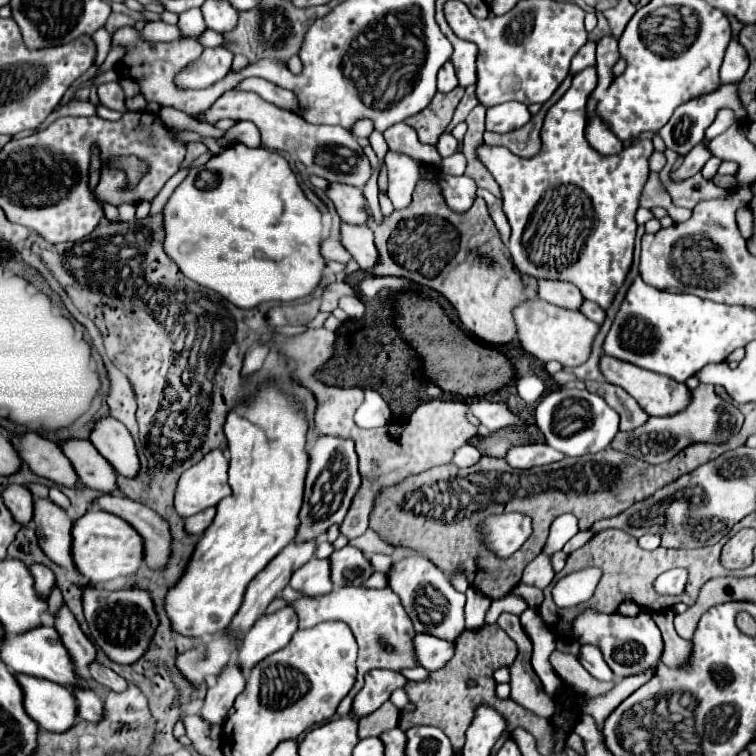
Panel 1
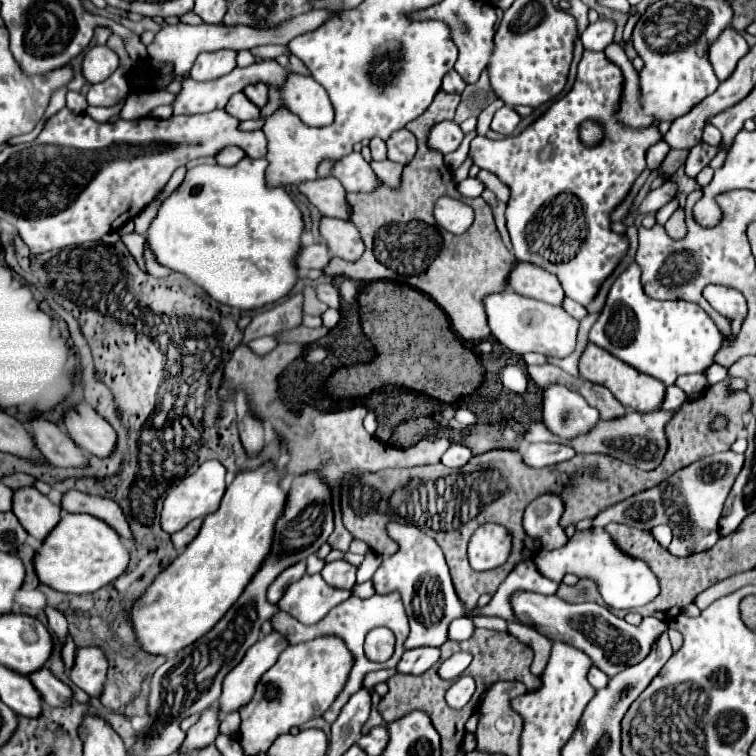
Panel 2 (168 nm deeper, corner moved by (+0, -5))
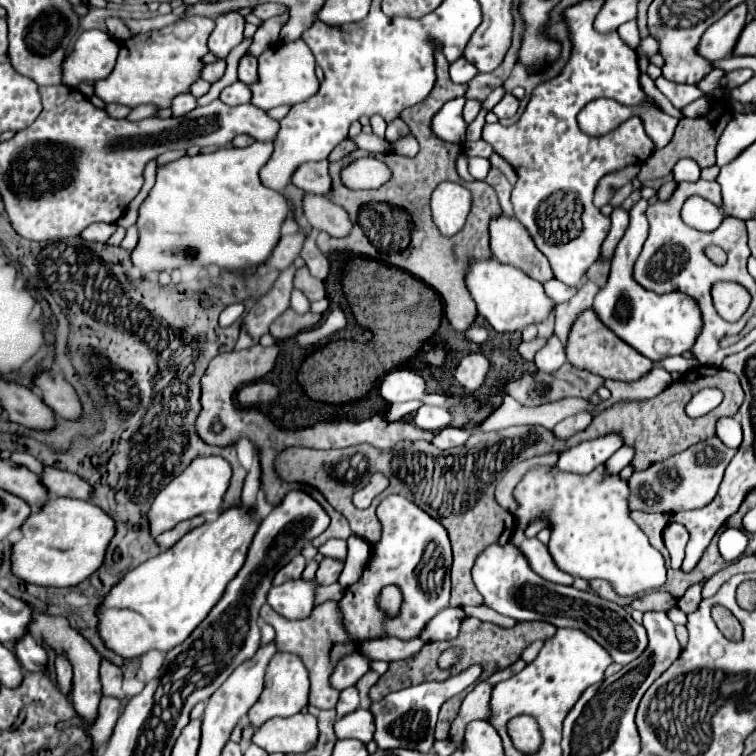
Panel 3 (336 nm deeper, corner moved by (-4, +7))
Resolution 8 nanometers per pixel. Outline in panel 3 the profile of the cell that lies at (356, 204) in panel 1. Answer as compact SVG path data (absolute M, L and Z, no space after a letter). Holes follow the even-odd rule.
M328 160L320 162L304 162L292 174L292 184L304 192L312 194L328 194L330 176L328 176Z

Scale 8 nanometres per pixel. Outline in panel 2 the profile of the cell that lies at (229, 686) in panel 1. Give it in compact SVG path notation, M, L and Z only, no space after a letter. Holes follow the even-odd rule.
M214 704L206 708L200 720L188 730L186 740L184 740L184 752L192 752L192 750L212 744L218 734L220 734L220 706Z

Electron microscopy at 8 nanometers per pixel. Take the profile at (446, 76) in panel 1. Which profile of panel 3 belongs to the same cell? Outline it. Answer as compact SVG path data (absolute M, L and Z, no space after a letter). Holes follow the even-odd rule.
M460 58L456 60L454 64L450 64L450 78L458 84L464 84L464 82L470 82L474 76L478 74L476 66L472 66L468 60Z

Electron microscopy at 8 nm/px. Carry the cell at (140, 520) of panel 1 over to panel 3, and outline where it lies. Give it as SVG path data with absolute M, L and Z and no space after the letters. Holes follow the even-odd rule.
M44 466L40 474L40 482L50 496L68 496L78 500L88 500L90 496L90 488L88 484L84 484L84 480L80 480L80 476L52 466Z

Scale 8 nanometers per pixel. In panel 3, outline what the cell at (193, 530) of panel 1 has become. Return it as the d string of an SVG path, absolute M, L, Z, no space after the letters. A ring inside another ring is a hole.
M196 516L196 518L188 520L188 522L180 522L176 528L172 528L172 530L168 530L168 532L156 536L156 544L160 546L160 550L168 550L168 548L174 546L186 532L190 532L190 530L194 530L194 528L198 528L198 526L202 526L204 520L206 520L204 516Z

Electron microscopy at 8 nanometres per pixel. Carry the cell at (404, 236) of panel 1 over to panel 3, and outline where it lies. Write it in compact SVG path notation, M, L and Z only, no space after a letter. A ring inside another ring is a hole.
M438 50L434 54L434 58L436 58L436 84L434 84L432 92L420 104L416 104L400 114L400 118L408 124L412 136L416 136L416 140L420 142L418 156L408 160L400 154L388 154L388 152L376 154L382 162L386 162L394 170L394 176L388 184L384 184L378 190L358 190L358 192L342 186L340 170L342 170L342 164L348 164L348 158L368 156L368 152L356 150L356 152L348 154L346 158L332 162L330 164L332 190L330 190L328 198L348 212L348 216L352 220L352 230L344 238L332 238L326 232L318 232L316 242L320 244L320 250L324 254L330 254L334 250L350 250L354 254L362 254L362 256L398 266L398 268L418 276L420 280L430 284L444 300L444 316L448 318L450 326L458 332L466 332L478 314L476 304L472 304L472 298L468 296L468 290L464 284L466 264L468 264L468 258L488 258L490 256L488 220L492 216L496 216L496 212L502 212L502 210L500 210L496 192L486 182L466 182L458 176L456 158L462 154L464 146L444 142L432 132L432 116L448 100L464 96L468 90L468 84L454 84L450 80L448 62L446 62L442 50ZM444 180L458 182L464 188L468 188L472 194L472 208L470 208L466 226L460 234L456 234L452 238L440 236L440 232L434 226L432 216L430 216L430 194Z

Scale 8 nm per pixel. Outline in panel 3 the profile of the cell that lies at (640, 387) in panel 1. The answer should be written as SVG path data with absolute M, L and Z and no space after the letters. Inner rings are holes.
M592 308L580 312L578 318L574 320L566 342L566 358L572 366L580 370L588 370L592 374L612 380L636 380L654 368L646 356L636 352L632 346L620 340L608 326L604 326L598 314L592 312Z

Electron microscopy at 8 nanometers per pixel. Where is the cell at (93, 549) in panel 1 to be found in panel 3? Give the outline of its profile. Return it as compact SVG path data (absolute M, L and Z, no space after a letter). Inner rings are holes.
M48 498L42 508L30 514L22 524L22 538L12 544L10 568L12 574L28 584L36 586L72 586L86 580L100 560L104 560L104 548L112 540L114 520L102 512L102 508L86 500Z

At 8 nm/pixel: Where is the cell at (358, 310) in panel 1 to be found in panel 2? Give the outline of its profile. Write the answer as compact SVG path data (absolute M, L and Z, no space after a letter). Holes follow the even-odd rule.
M318 284L316 286L316 292L318 292L318 298L324 304L328 304L330 308L340 310L340 294L338 294L338 290L332 284Z

